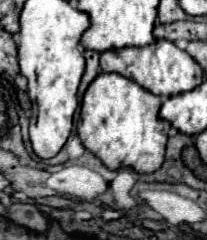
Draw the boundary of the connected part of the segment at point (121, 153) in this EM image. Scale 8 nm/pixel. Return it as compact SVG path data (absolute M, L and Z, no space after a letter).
M102 72L88 86L82 98L78 136L86 150L98 156L110 170L126 166L134 168L140 174L156 172L164 162L166 140L170 130L170 124L160 120L158 116L160 106L160 96L144 90L134 80L122 74Z

